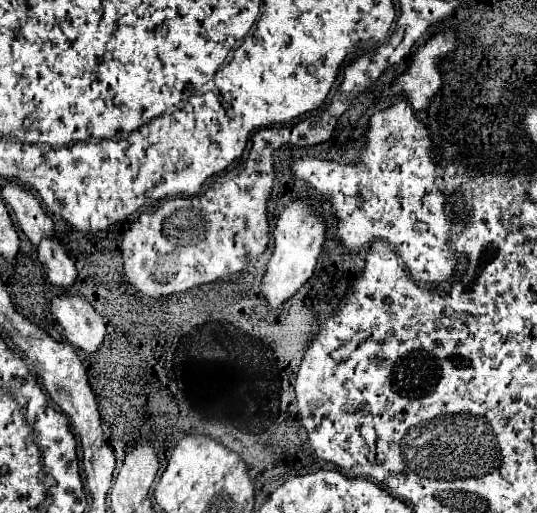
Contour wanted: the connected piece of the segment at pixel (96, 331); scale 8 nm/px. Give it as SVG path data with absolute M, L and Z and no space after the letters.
M58 296L50 304L50 312L68 344L92 354L100 348L106 326L102 316L80 296Z

